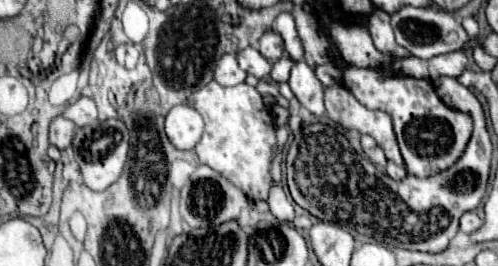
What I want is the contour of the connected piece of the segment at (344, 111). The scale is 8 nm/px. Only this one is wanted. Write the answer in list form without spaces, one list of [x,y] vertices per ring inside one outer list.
[[[342,84],[328,86],[324,100],[326,100],[328,116],[332,116],[334,122],[342,124],[344,128],[370,134],[384,150],[388,160],[404,166],[396,136],[392,130],[392,118],[386,112],[368,110]]]

